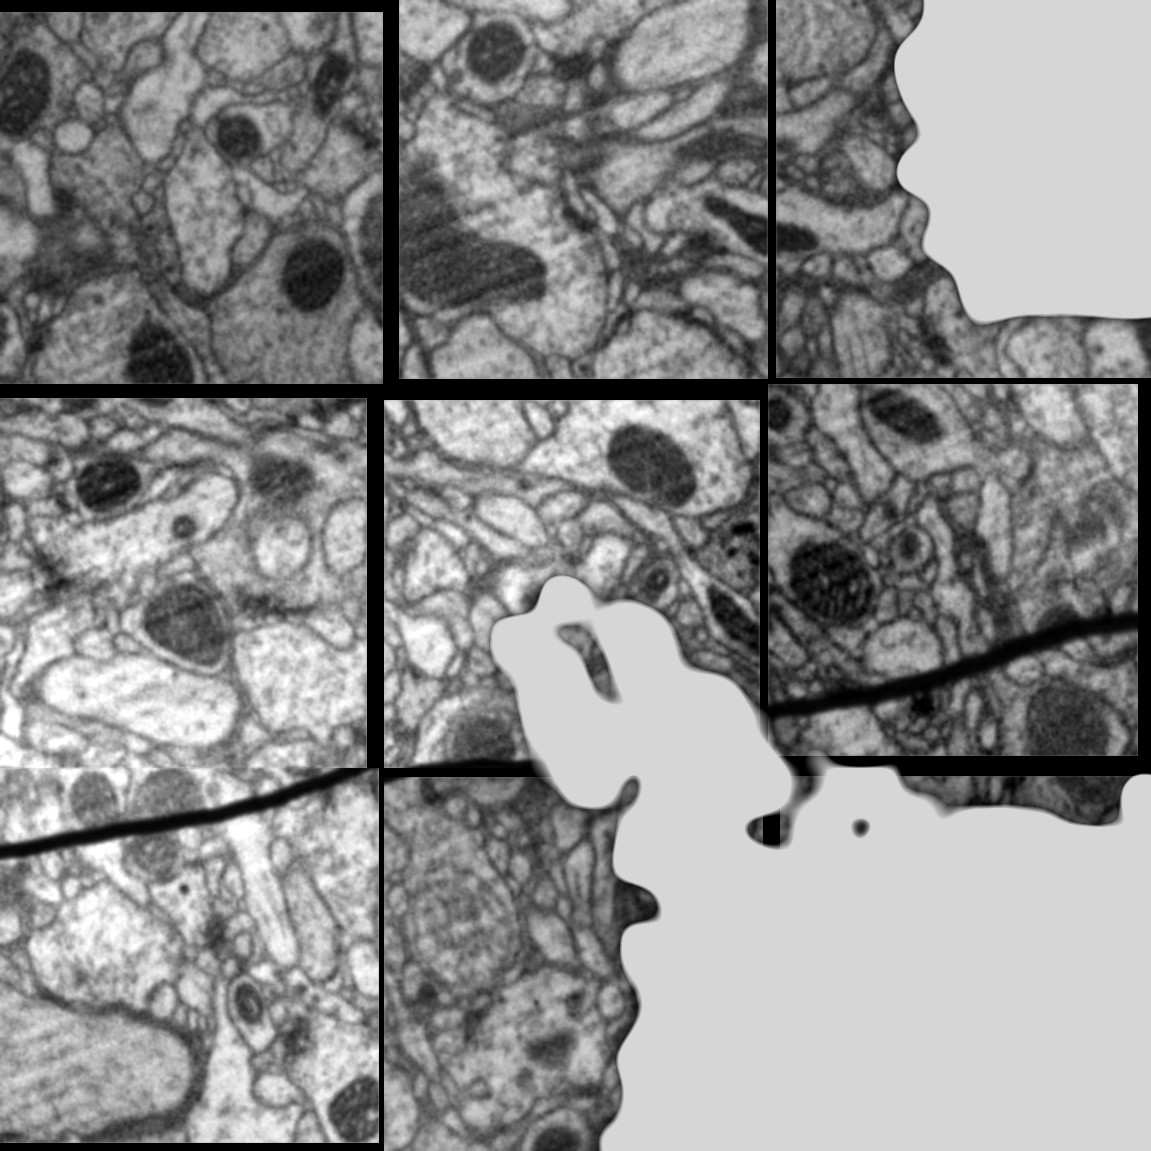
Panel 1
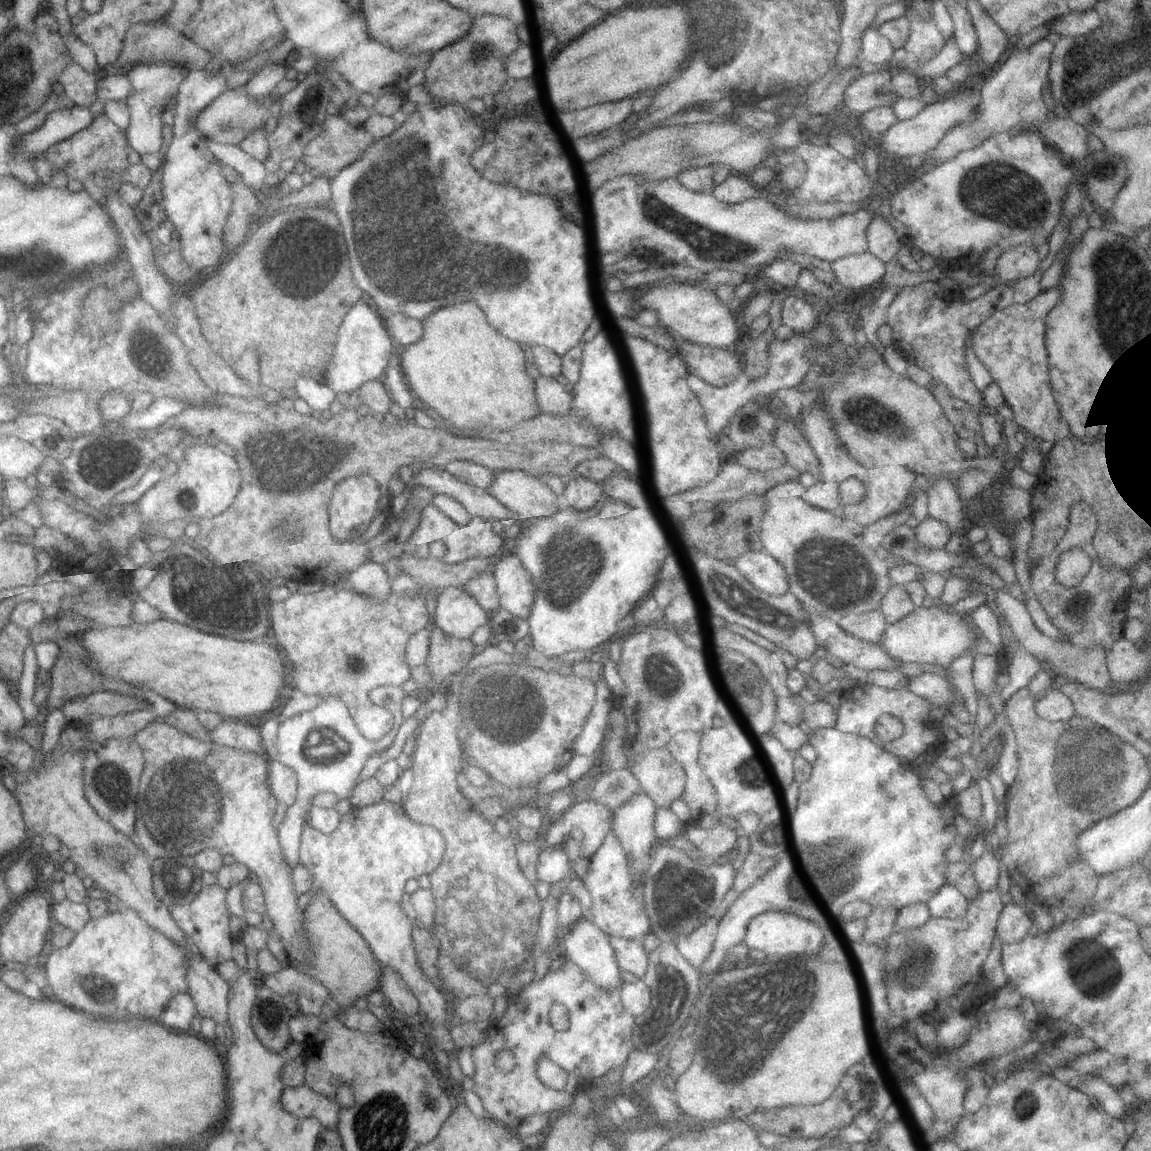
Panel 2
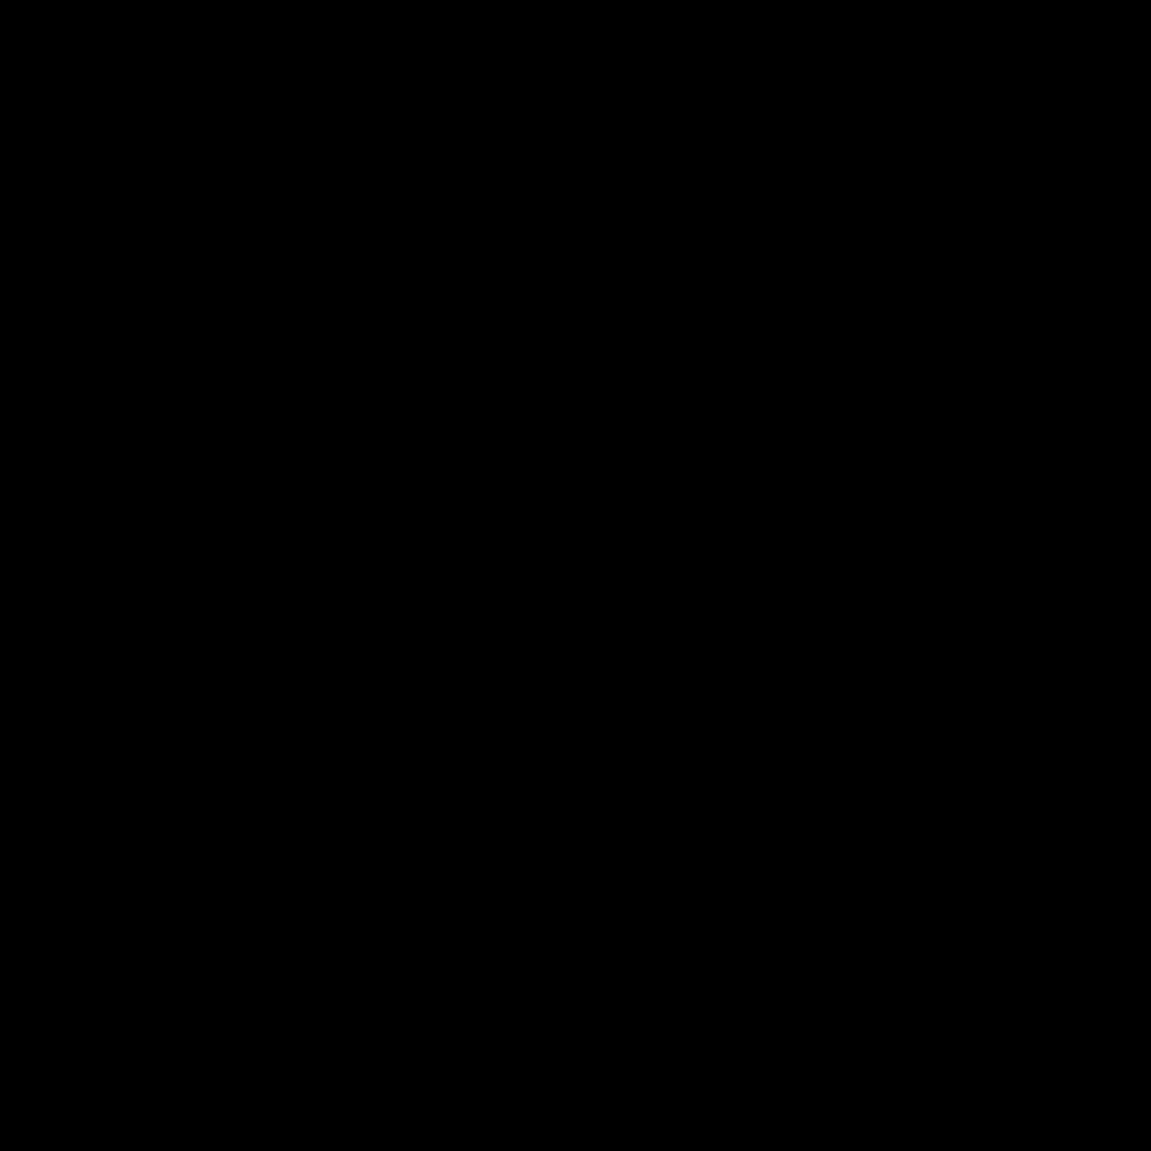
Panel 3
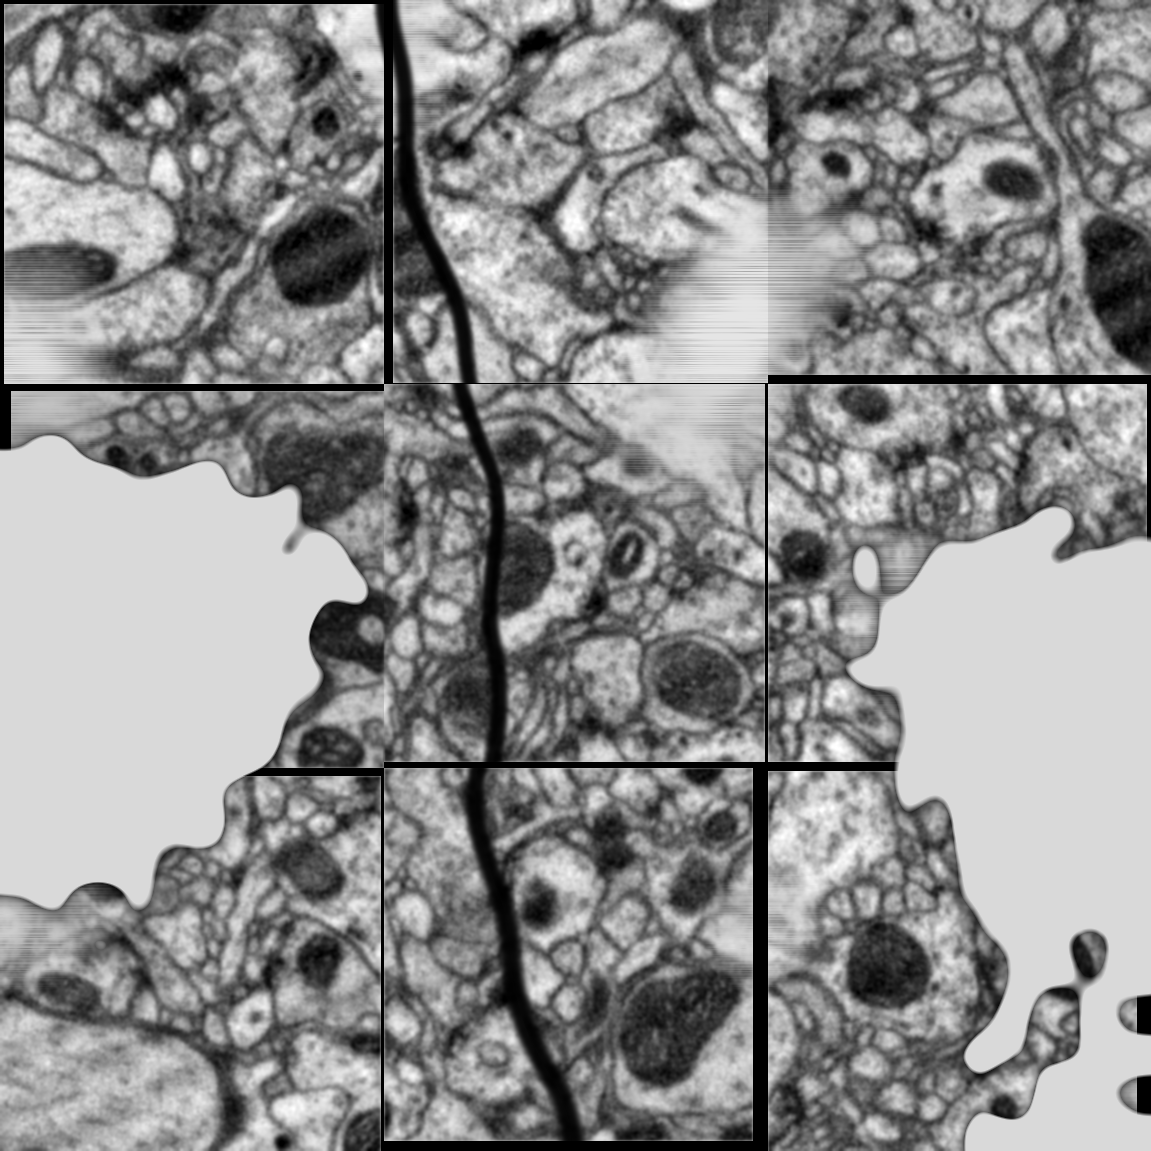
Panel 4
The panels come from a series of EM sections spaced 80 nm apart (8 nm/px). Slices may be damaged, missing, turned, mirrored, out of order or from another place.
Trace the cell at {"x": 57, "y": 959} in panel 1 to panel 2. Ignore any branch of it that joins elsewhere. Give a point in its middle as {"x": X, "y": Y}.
{"x": 118, "y": 966}

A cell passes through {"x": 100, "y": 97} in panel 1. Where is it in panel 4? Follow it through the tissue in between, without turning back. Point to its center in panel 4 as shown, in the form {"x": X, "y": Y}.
{"x": 87, "y": 79}

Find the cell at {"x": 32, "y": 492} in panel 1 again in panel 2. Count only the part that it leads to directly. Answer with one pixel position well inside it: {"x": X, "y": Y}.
{"x": 14, "y": 458}

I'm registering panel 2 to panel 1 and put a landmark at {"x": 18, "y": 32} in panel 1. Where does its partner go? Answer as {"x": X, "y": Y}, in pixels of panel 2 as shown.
{"x": 9, "y": 19}

